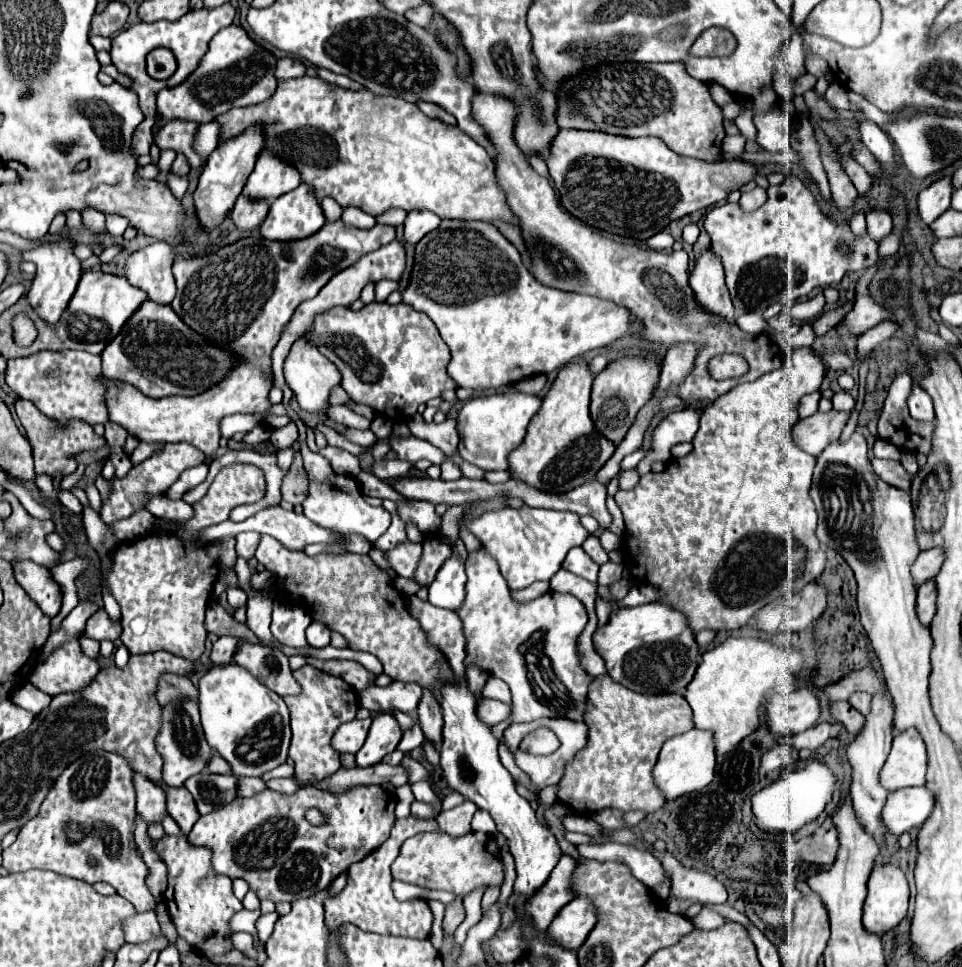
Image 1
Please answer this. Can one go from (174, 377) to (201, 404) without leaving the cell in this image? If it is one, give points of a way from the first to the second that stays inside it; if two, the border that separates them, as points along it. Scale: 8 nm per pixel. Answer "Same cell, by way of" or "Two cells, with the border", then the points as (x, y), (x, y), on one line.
Two cells, with the border (136, 388), (143, 394), (156, 399), (174, 395), (191, 397), (205, 392), (205, 390), (218, 384), (228, 375)

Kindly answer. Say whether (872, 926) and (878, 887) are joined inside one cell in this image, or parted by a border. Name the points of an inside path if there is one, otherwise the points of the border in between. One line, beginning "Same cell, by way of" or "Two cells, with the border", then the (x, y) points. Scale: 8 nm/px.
Same cell, by way of (878, 907)

